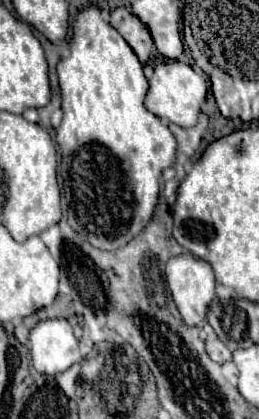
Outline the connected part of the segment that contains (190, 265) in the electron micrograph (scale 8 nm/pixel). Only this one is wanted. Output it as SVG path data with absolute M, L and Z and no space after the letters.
M183 252L167 262L167 286L173 302L187 326L197 326L207 318L209 304L215 296L215 278L207 262Z

